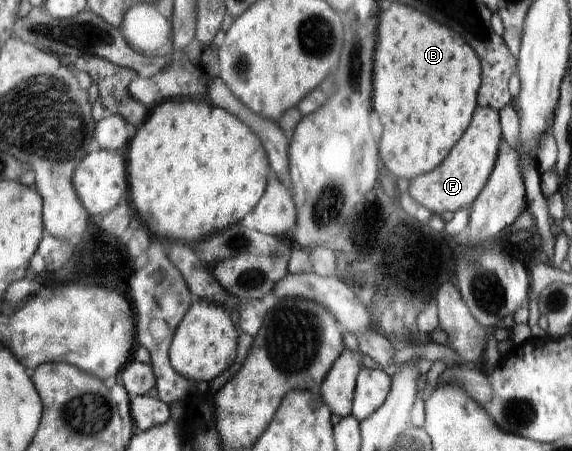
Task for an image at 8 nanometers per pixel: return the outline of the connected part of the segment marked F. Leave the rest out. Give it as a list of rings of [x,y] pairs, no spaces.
[[[478,106],[468,129],[450,150],[448,157],[436,169],[410,179],[407,189],[410,197],[432,214],[457,212],[460,208],[472,204],[494,169],[502,137],[499,111]]]

